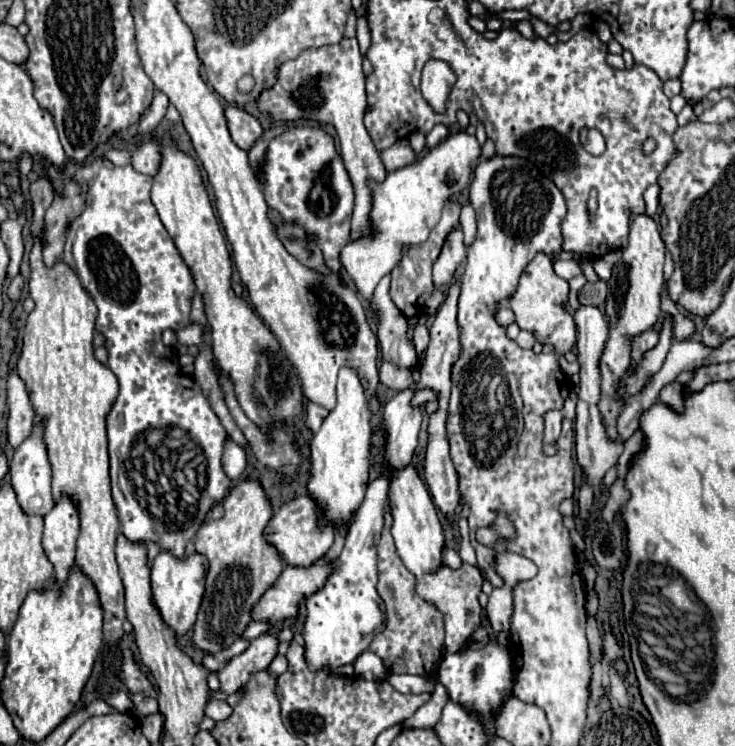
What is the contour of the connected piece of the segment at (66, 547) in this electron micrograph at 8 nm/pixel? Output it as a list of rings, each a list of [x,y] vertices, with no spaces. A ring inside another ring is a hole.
[[[62,496],[60,502],[44,516],[42,546],[48,560],[54,564],[54,576],[62,584],[74,564],[76,536],[78,536],[78,508],[70,496]]]

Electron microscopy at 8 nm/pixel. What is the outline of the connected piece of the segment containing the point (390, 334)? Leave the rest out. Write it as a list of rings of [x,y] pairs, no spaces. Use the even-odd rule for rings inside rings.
[[[386,276],[376,286],[374,300],[372,300],[372,306],[380,316],[380,320],[378,320],[378,342],[380,342],[384,360],[388,360],[396,366],[410,368],[416,362],[414,344],[410,340],[406,340],[406,328],[408,328],[406,318],[392,304],[392,300],[388,296],[388,288],[390,288],[390,276]]]

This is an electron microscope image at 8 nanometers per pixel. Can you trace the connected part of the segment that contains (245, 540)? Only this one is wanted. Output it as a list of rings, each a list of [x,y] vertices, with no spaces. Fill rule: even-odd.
[[[242,478],[224,498],[224,510],[226,514],[220,520],[208,520],[198,530],[194,542],[194,550],[204,552],[210,562],[206,594],[194,624],[194,644],[204,652],[220,652],[224,646],[230,646],[240,638],[244,628],[250,624],[248,612],[252,610],[252,604],[260,600],[284,570],[284,560],[264,536],[274,512],[258,478]]]

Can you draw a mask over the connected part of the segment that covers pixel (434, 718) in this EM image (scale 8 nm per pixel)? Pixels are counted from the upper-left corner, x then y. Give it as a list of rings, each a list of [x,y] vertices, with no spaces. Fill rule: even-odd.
[[[436,682],[434,690],[432,690],[432,698],[424,706],[420,706],[408,720],[404,720],[402,728],[404,730],[410,730],[410,728],[434,728],[436,722],[440,720],[442,708],[446,706],[448,700],[450,698],[448,698],[446,688],[440,682]]]

